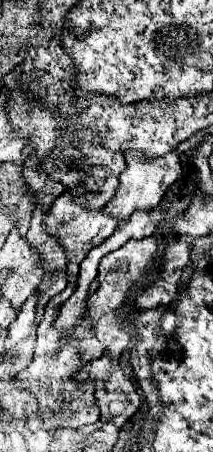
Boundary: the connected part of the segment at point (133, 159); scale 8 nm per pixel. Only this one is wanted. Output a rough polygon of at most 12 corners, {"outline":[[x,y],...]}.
{"outline":[[177,150],[125,152],[127,168],[105,212],[127,220],[153,208],[181,176]]}

